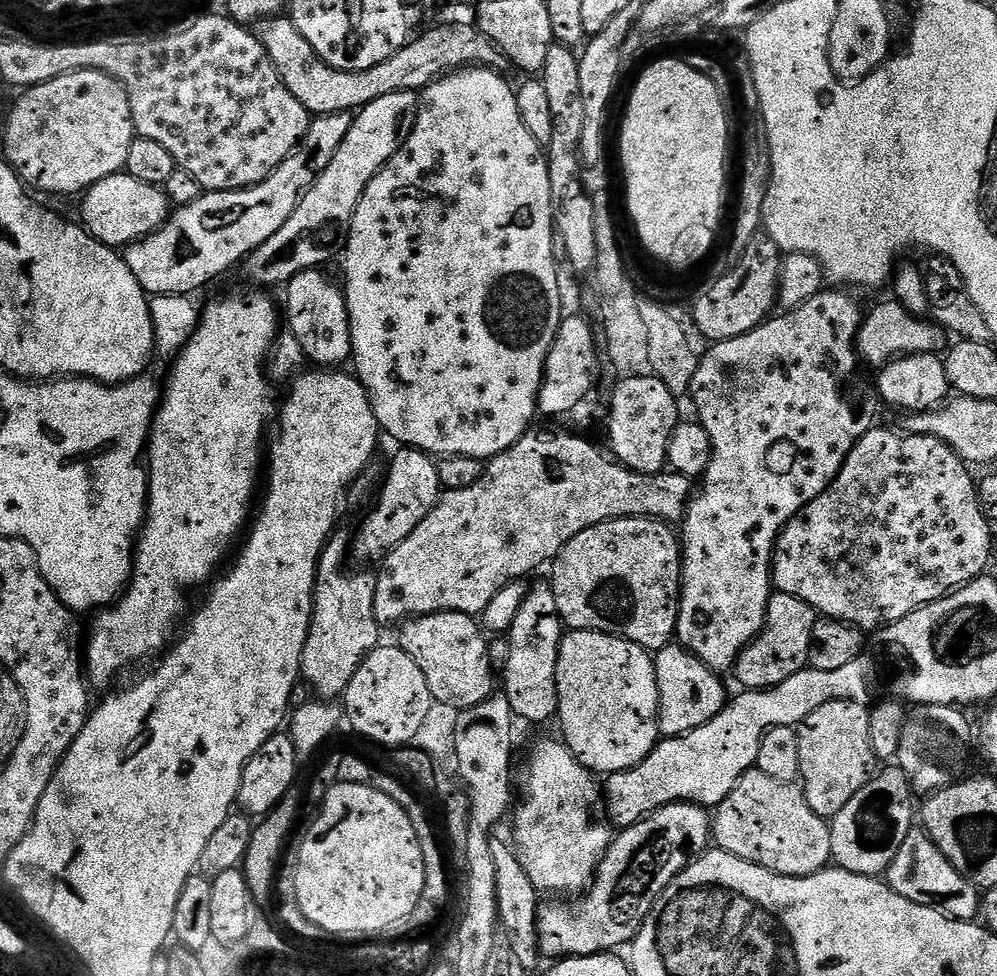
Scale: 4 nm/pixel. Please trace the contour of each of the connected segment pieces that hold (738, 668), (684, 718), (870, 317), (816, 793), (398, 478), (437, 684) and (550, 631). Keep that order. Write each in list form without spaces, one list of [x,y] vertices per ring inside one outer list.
[[[773,591],[766,610],[763,630],[745,646],[742,654],[736,659],[734,675],[741,684],[739,687],[744,690],[773,688],[807,668],[810,638],[814,634],[817,619],[816,609],[802,602],[802,598]]]
[[[679,643],[667,644],[655,653],[654,674],[658,682],[658,702],[660,703],[661,737],[685,736],[698,726],[706,726],[724,709],[730,699],[730,692],[724,689],[719,675],[692,652],[680,647]]]
[[[888,298],[885,304],[877,308],[867,309],[866,315],[860,321],[860,333],[856,336],[856,350],[860,353],[861,361],[873,370],[879,370],[901,356],[914,354],[940,354],[945,351],[946,332],[939,324],[929,322],[925,317],[915,316],[907,312],[895,298]]]
[[[835,700],[826,702],[826,706],[818,706],[810,718],[806,718],[798,725],[800,737],[798,738],[798,755],[802,757],[800,763],[799,783],[804,789],[806,802],[810,802],[810,810],[814,814],[825,818],[831,818],[870,782],[874,775],[874,767],[877,763],[876,755],[870,746],[870,718],[869,709],[865,705],[854,702],[853,700]]]
[[[401,447],[400,452],[392,456],[392,465],[384,476],[384,485],[380,488],[380,497],[376,505],[368,512],[368,517],[354,532],[354,556],[360,560],[383,561],[388,553],[398,546],[398,542],[406,542],[410,534],[421,524],[422,518],[434,510],[442,495],[440,486],[440,465],[427,452],[417,448]]]
[[[435,612],[403,621],[398,631],[398,647],[418,662],[418,670],[422,670],[426,686],[430,686],[430,694],[437,705],[461,710],[478,706],[493,694],[494,671],[487,658],[489,641],[477,617],[461,612]]]
[[[533,583],[526,594],[526,602],[522,602],[522,610],[518,610],[518,618],[514,618],[514,626],[506,633],[510,658],[502,673],[502,693],[509,699],[513,717],[529,720],[532,724],[544,724],[551,716],[553,719],[557,715],[560,703],[556,689],[556,667],[565,632],[551,583]]]

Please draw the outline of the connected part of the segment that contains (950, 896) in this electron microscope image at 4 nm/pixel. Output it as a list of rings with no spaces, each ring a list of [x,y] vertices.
[[[914,826],[910,834],[906,834],[906,842],[894,854],[894,862],[890,862],[886,873],[886,882],[894,890],[894,894],[902,894],[910,902],[918,902],[918,906],[930,906],[951,920],[975,921],[980,915],[981,893],[970,881],[938,850],[938,846],[928,837],[923,827]]]

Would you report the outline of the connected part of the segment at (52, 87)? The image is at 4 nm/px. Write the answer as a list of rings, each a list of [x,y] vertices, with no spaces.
[[[82,70],[81,72],[71,72],[62,74],[50,82],[42,82],[33,88],[25,88],[19,93],[16,105],[8,112],[8,121],[4,124],[4,152],[3,159],[8,161],[11,168],[14,169],[24,181],[29,189],[37,188],[40,192],[53,192],[56,196],[72,196],[87,192],[94,182],[102,182],[102,178],[110,178],[115,172],[123,172],[126,169],[126,154],[130,150],[133,139],[136,136],[136,127],[130,114],[130,98],[126,98],[126,90],[110,74],[102,74],[98,70]]]

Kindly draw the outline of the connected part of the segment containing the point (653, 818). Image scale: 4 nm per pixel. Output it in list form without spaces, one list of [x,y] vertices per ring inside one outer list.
[[[671,804],[651,812],[634,826],[623,829],[609,844],[596,868],[596,875],[586,891],[573,904],[541,903],[538,910],[538,942],[541,957],[567,958],[570,956],[593,956],[599,952],[612,952],[631,945],[642,922],[653,915],[662,890],[674,882],[681,870],[688,867],[698,856],[704,855],[710,844],[712,826],[710,816],[698,804]]]

